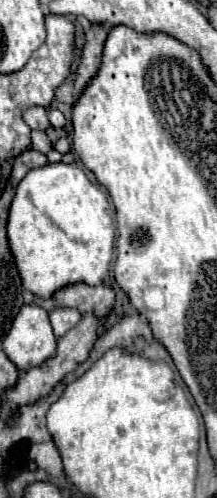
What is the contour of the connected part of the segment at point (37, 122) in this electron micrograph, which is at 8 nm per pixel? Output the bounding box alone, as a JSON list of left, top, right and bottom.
[23,107,49,129]

